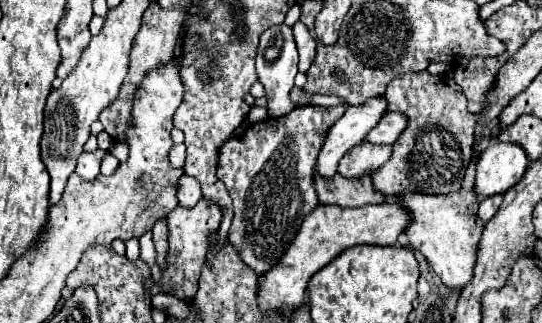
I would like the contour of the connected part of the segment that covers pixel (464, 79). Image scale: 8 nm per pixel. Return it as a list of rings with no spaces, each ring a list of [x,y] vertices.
[[[504,51],[498,57],[472,57],[466,61],[466,69],[458,67],[454,71],[456,83],[468,97],[468,111],[478,113],[486,103],[486,91],[492,87],[498,69],[508,61],[510,53]]]

